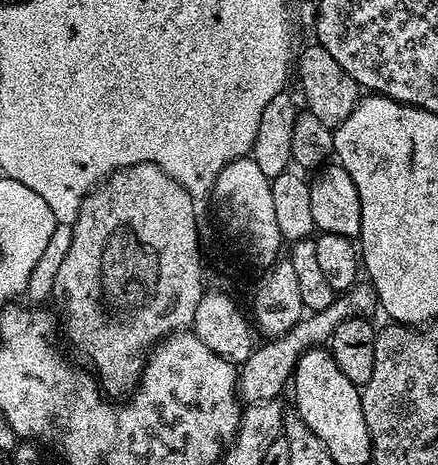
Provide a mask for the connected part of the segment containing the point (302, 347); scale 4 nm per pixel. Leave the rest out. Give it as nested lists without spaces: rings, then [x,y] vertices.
[[[362,280],[350,287],[341,296],[335,297],[333,304],[323,310],[307,313],[301,322],[279,338],[272,338],[255,345],[248,360],[241,363],[238,370],[237,391],[243,403],[272,402],[279,397],[282,385],[291,381],[295,366],[300,356],[308,350],[321,347],[329,343],[332,332],[336,332],[338,325],[349,318],[366,318],[378,306],[378,295],[369,281]]]

